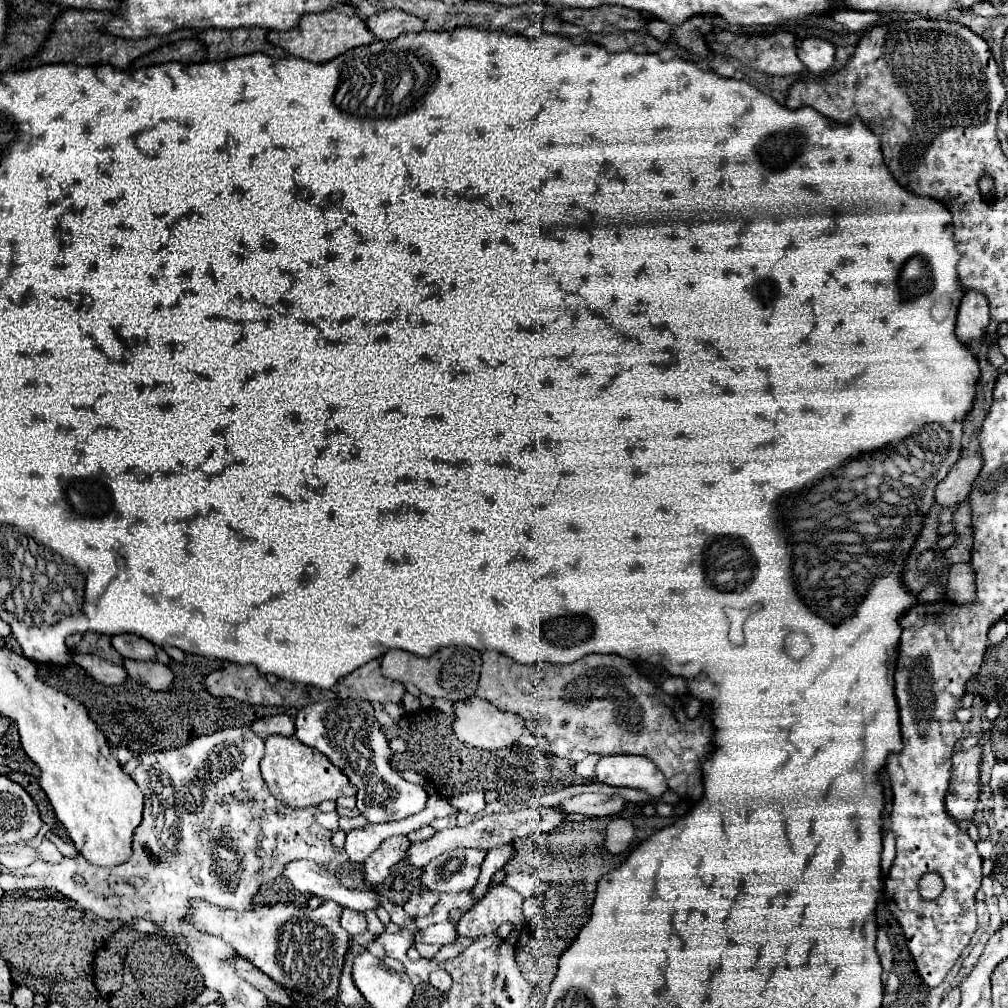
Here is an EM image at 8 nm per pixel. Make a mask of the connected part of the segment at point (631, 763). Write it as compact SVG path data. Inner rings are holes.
M612 755L612 757L600 757L598 765L596 765L596 779L600 783L612 785L612 787L632 787L638 791L644 791L648 795L648 801L654 803L658 815L662 817L672 817L672 805L662 803L660 797L666 793L666 779L664 775L656 769L656 765L652 761L648 761L646 757L638 757L638 755Z

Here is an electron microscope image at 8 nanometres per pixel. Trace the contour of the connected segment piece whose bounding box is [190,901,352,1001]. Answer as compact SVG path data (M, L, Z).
M194 901L194 911L190 921L200 931L212 933L228 941L244 959L248 959L254 967L258 967L262 973L266 973L284 989L296 991L306 997L314 997L318 1001L330 1001L338 997L338 985L340 985L340 977L344 969L344 959L346 959L346 953L350 951L350 939L352 939L340 927L340 913L342 913L342 907L334 901L322 901L322 905L316 909L298 909L294 905L272 905L272 907L264 905L244 913L238 913L232 909L220 909L206 901Z

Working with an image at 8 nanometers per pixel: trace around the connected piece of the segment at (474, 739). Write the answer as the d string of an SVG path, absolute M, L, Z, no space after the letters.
M468 697L466 701L456 701L454 703L454 715L456 715L456 721L452 723L452 731L454 735L462 741L462 743L468 743L468 745L474 745L478 749L486 749L486 751L494 751L494 749L504 749L504 747L510 747L514 745L514 741L526 733L528 729L524 727L524 721L514 715L514 713L504 713L504 711L498 711L492 703L480 699L480 697Z

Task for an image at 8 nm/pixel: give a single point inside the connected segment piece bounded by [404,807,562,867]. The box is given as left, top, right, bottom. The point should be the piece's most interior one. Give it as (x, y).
(493, 830)

